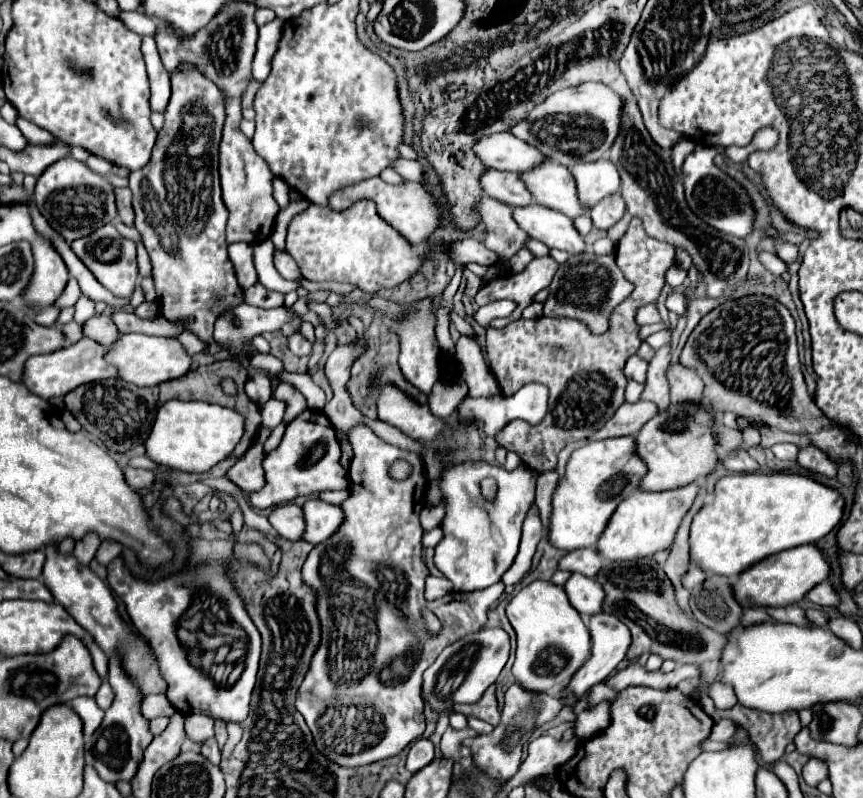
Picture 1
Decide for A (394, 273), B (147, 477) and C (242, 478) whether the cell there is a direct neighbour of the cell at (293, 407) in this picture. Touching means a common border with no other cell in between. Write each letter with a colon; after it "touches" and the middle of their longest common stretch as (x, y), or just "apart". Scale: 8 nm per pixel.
A: apart
B: apart
C: apart

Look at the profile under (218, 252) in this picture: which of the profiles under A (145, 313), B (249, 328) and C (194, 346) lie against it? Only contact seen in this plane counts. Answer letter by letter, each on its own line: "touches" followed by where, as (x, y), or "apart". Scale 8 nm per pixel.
A: touches (157, 307)
B: touches (214, 327)
C: touches (197, 337)

